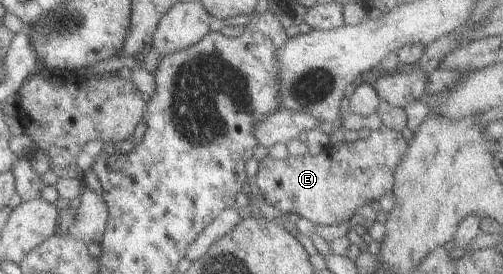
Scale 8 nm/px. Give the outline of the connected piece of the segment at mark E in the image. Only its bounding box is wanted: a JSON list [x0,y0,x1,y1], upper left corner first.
[255,124,407,225]

